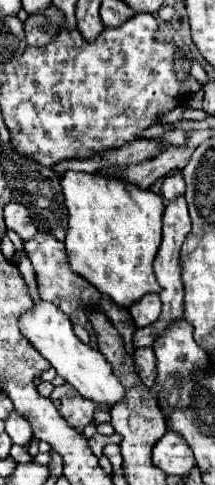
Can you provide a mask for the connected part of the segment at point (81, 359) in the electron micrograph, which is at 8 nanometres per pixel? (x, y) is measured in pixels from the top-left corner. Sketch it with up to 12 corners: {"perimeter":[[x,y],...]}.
{"perimeter":[[40,301],[20,333],[82,397],[116,405],[124,387],[70,317]]}

